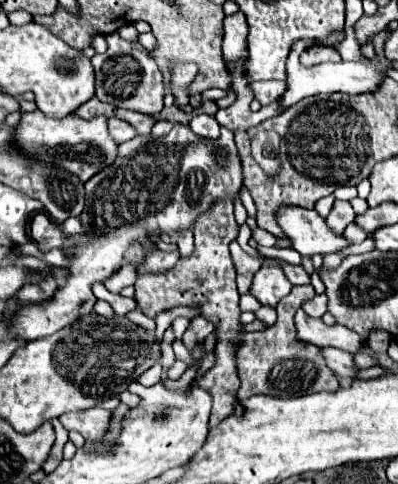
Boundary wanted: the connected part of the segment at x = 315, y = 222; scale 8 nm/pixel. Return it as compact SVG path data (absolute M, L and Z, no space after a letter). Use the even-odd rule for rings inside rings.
M298 206L278 208L278 226L282 232L286 232L302 256L340 252L344 246L348 246L340 234L334 234L326 226L324 218L320 218L316 210Z

